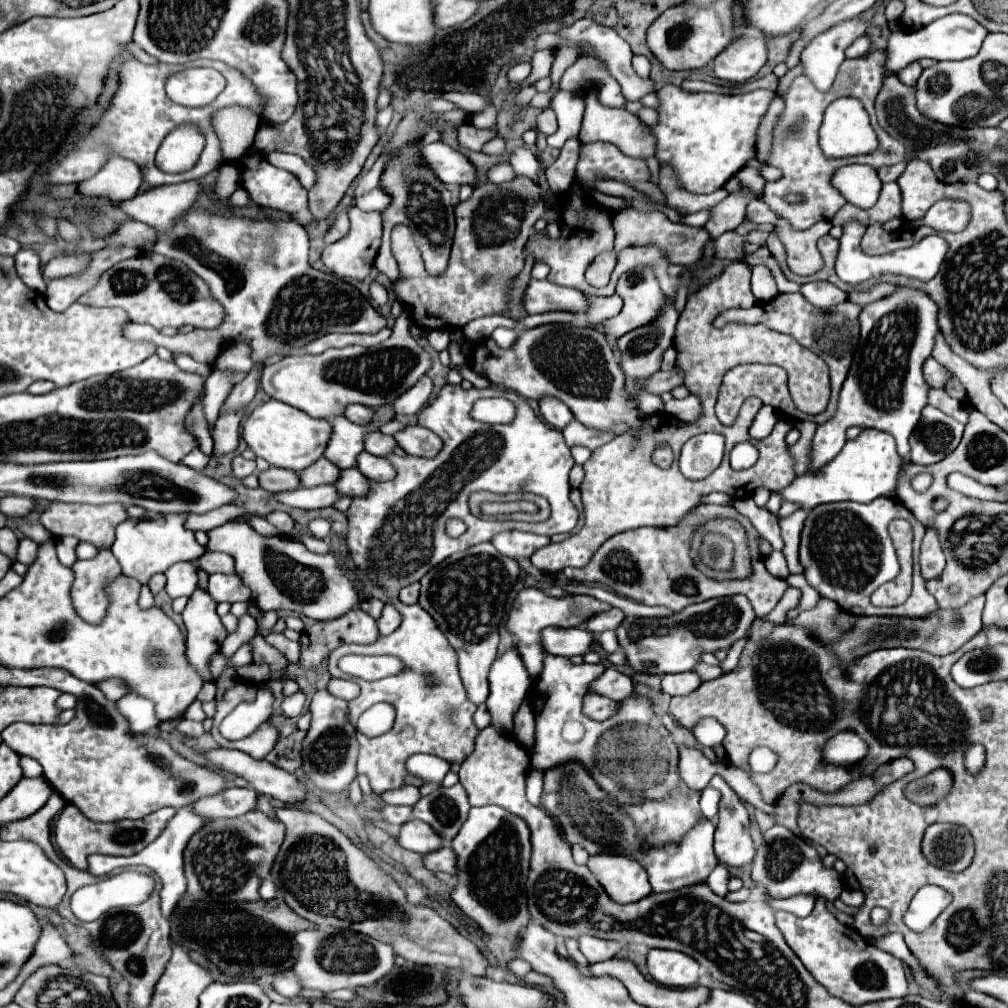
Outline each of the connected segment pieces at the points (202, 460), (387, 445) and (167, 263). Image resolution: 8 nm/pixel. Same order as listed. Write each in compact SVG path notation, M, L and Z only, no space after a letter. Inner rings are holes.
M194 449L186 459L182 459L184 465L190 465L190 469L194 467L194 469L198 469L198 471L202 471L208 461L210 461L210 459L208 459L200 449Z
M380 431L368 433L368 437L364 437L364 451L372 453L372 455L388 455L392 453L392 449L396 447L396 441L392 435L382 435Z
M146 253L116 263L102 273L98 285L84 293L78 301L92 307L122 307L130 321L148 323L158 331L164 327L178 329L182 325L216 329L216 325L224 321L224 307L212 299L208 285L184 263L156 253Z

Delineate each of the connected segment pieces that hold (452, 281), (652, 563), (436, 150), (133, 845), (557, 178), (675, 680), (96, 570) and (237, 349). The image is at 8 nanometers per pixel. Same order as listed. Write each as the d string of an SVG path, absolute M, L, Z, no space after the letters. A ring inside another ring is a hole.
M516 177L506 181L504 185L482 183L474 187L470 199L460 201L454 209L456 213L456 235L452 243L450 265L442 277L430 277L425 270L420 251L412 237L412 231L406 225L397 225L391 233L391 248L398 263L400 273L404 275L402 281L394 283L398 299L410 307L412 319L422 329L444 329L444 327L464 327L468 321L484 317L484 315L498 315L506 309L506 289L512 277L516 277L524 267L524 245L530 237L534 223L544 213L542 189L528 177Z
M700 505L700 507L692 509L692 513L688 513L684 517L684 521L674 525L674 527L642 527L642 529L624 531L620 535L614 535L606 543L602 543L602 547L594 553L594 557L590 559L590 563L586 567L580 567L580 569L566 567L566 569L562 569L562 573L570 581L602 583L628 599L634 599L634 601L644 603L644 605L664 605L676 613L686 609L692 603L700 603L700 601L706 601L712 597L726 597L726 595L744 593L750 599L756 615L764 617L776 607L776 603L782 599L784 591L788 589L786 579L772 577L766 571L764 557L758 551L756 529L732 505ZM692 515L698 517L694 523L688 521ZM714 517L734 519L746 529L748 547L752 551L752 573L746 579L716 581L716 579L710 579L702 571L696 569L696 565L690 557L690 541L694 537L694 531L702 523L706 523Z
M430 143L418 149L420 161L436 173L436 179L454 185L474 185L474 167L458 151L444 143Z
M66 805L62 813L58 815L54 823L54 843L60 849L60 853L76 867L76 869L86 869L86 857L92 853L102 853L102 855L132 855L144 849L148 843L152 843L160 831L164 829L166 821L176 813L172 807L158 809L138 821L122 819L122 821L108 821L108 823L98 823L88 817L76 807L76 805Z
M576 137L568 139L564 143L562 153L556 159L556 163L546 169L546 177L548 177L548 185L550 185L552 193L564 193L572 185L578 151L580 151L580 141Z
M686 671L678 673L676 677L662 677L662 691L668 695L688 695L700 687L702 679L696 671Z
M100 549L94 559L76 561L72 571L72 601L78 615L88 623L100 623L100 617L104 617L108 607L108 599L102 587L122 573L118 561L112 557L110 549Z
M234 343L226 347L214 363L216 369L232 369L232 371L250 371L252 365L254 365L252 347L248 343Z

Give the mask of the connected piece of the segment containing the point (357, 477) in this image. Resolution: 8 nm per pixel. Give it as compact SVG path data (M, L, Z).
M352 467L352 469L340 471L340 481L336 481L334 487L340 495L358 497L368 491L368 481L366 481L366 477L362 477L362 473L358 469Z

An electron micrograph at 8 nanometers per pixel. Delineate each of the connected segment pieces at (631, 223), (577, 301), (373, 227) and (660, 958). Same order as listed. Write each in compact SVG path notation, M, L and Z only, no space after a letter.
M622 209L620 213L614 215L614 229L616 229L616 239L614 239L616 251L624 247L636 247L636 245L658 247L664 251L670 263L678 263L678 265L694 265L700 259L706 241L710 239L710 233L704 227L686 227L686 225L672 223L662 211L638 213L634 209Z
M530 279L522 297L522 305L528 313L544 313L544 311L556 311L556 309L572 311L572 313L586 311L586 301L580 291L560 287L546 279L544 281Z
M356 205L350 207L348 211L350 217L350 231L336 243L326 245L322 251L322 263L336 273L338 277L354 277L354 279L364 279L372 271L372 261L376 257L376 251L380 247L380 237L382 237L382 213L380 211L362 211Z
M650 949L648 973L650 977L666 987L694 987L698 985L698 963L680 953L666 949Z

